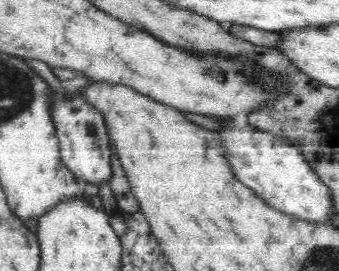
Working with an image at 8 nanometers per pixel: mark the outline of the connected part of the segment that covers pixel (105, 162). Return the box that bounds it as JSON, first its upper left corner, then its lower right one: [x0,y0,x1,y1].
[52,94,111,183]

